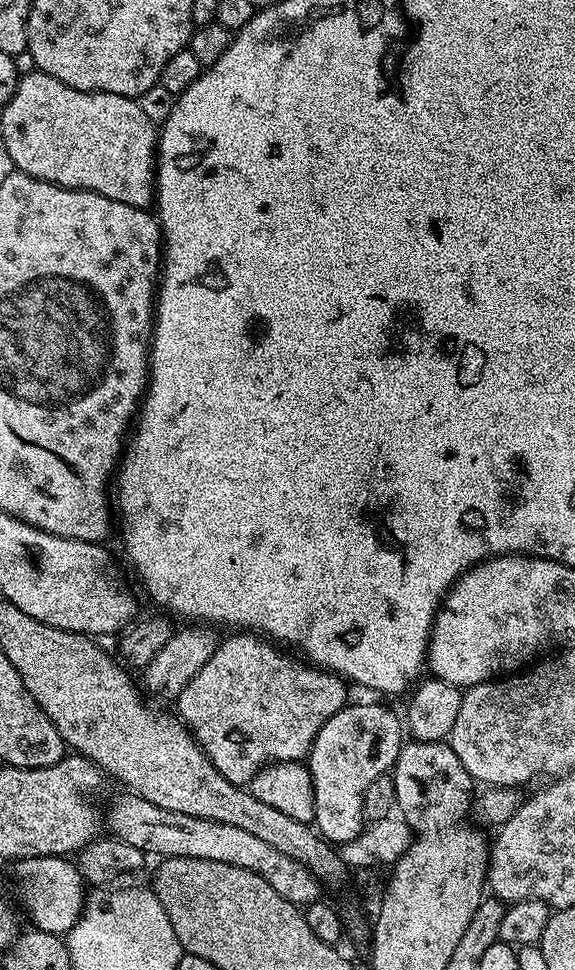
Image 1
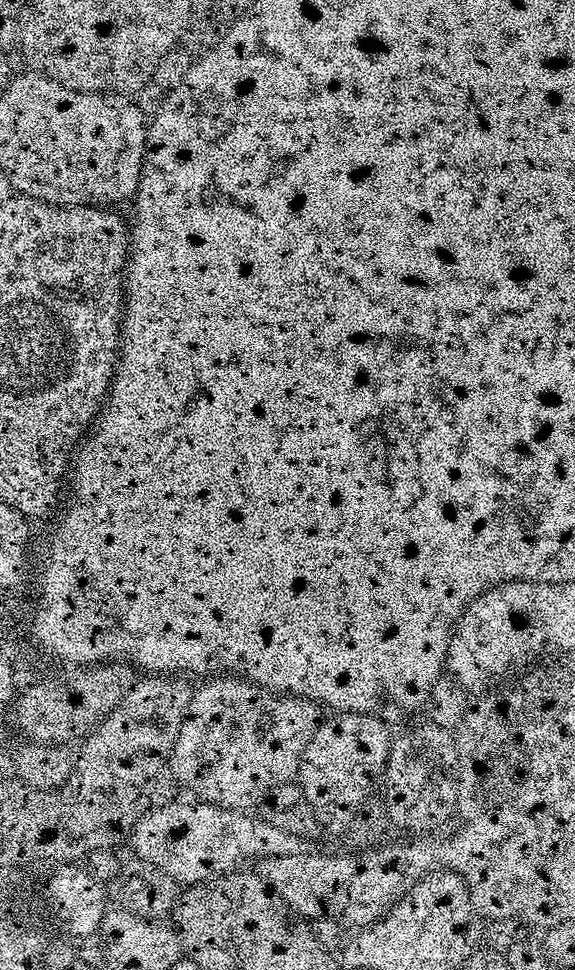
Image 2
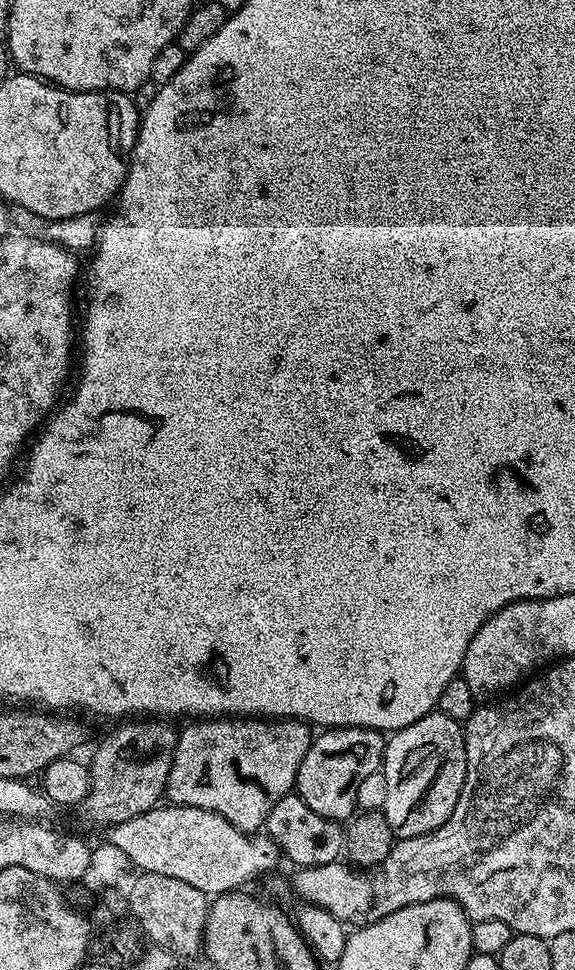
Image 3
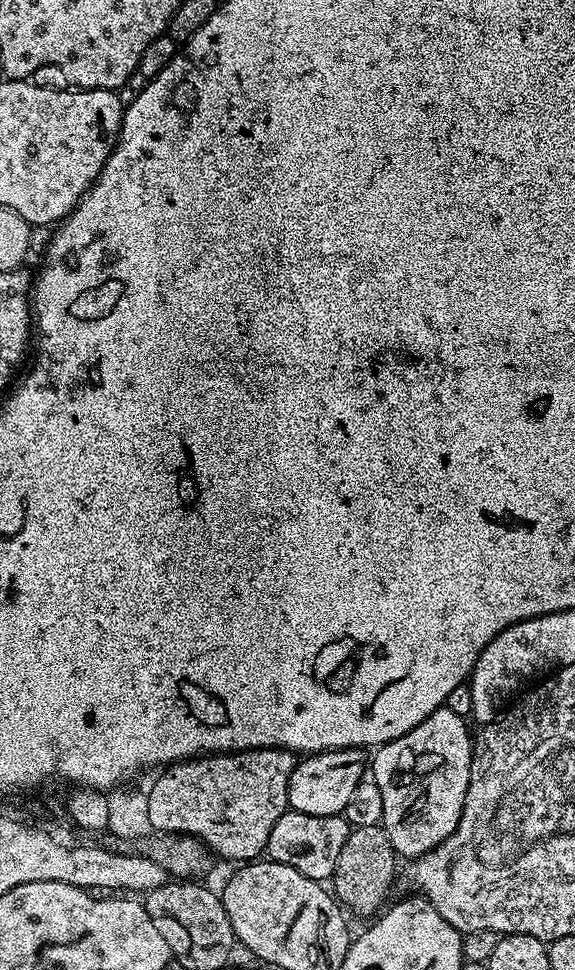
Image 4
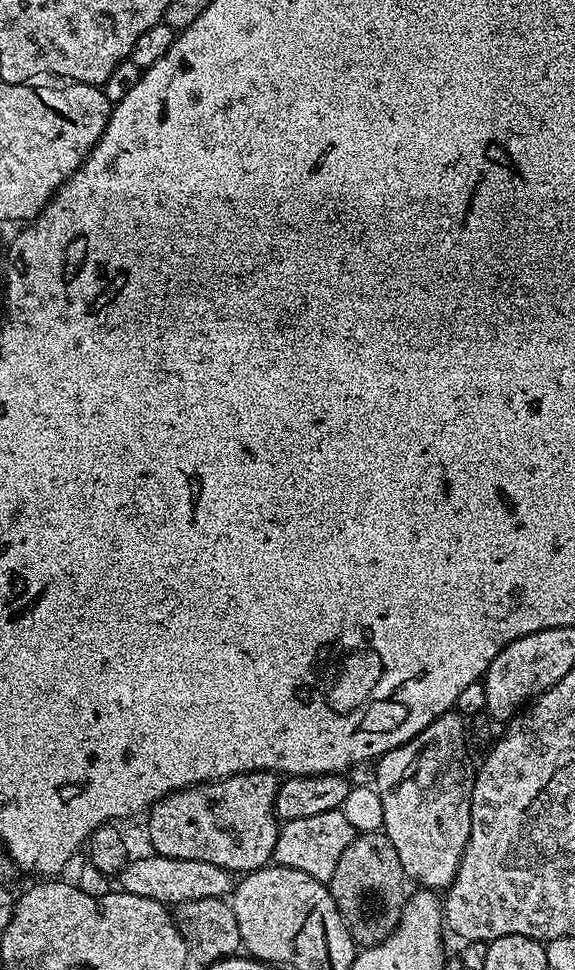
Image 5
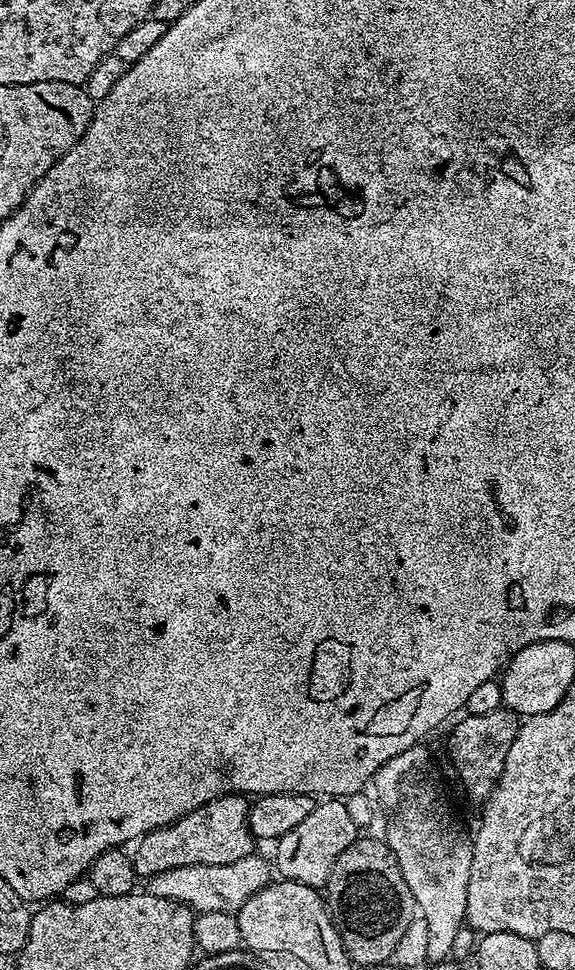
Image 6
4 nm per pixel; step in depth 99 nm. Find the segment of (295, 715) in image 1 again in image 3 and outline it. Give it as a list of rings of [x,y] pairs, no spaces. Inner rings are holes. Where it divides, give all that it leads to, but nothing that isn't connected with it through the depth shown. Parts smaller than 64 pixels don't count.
[[[200,718],[189,724],[192,724],[189,728],[181,727],[179,729],[176,738],[176,749],[172,755],[172,769],[164,787],[167,799],[173,805],[200,807],[202,810],[213,811],[214,814],[221,815],[222,818],[232,823],[238,831],[249,834],[259,833],[264,828],[270,810],[274,810],[274,802],[278,802],[295,789],[298,766],[302,766],[302,758],[306,758],[306,750],[310,750],[314,739],[313,729],[303,720],[281,720],[279,718]]]

